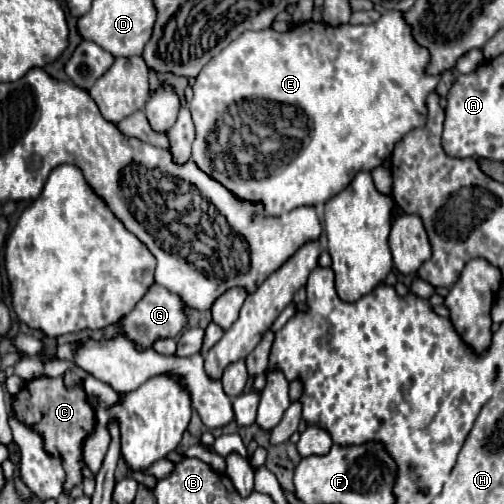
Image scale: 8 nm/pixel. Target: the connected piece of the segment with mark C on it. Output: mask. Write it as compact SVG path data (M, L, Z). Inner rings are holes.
M64 374L58 378L50 378L50 376L32 378L32 380L24 382L24 388L18 394L12 396L12 416L18 422L22 422L24 426L32 428L36 434L40 434L42 442L44 442L44 450L48 454L60 458L64 472L66 472L66 480L62 486L64 494L70 494L70 490L74 486L80 486L84 482L82 446L84 446L86 436L94 430L96 410L90 404L82 384L66 386Z

